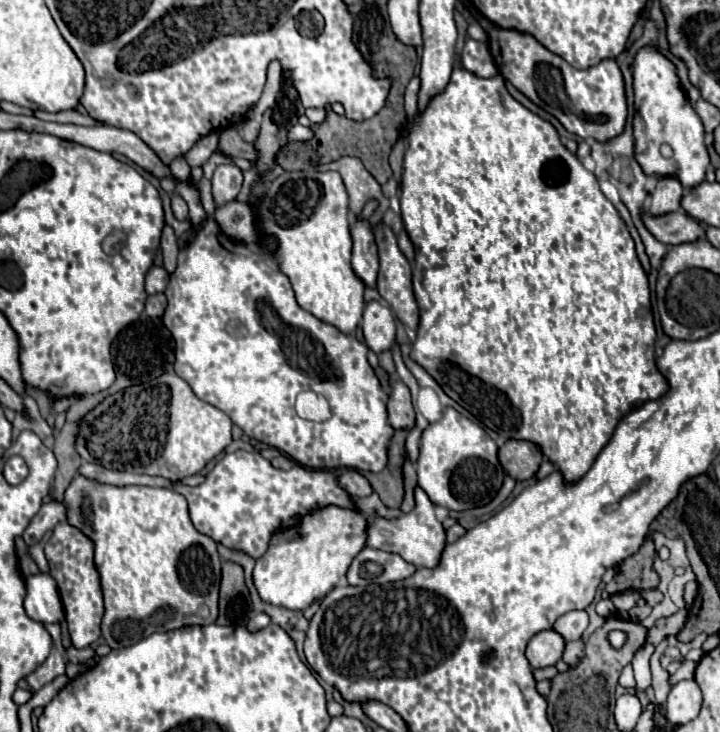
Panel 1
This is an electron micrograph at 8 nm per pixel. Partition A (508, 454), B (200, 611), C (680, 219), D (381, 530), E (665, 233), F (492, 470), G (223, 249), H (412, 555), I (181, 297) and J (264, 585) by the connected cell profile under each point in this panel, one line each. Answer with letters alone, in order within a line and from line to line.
A
B
C E
D H
F
G I
J

